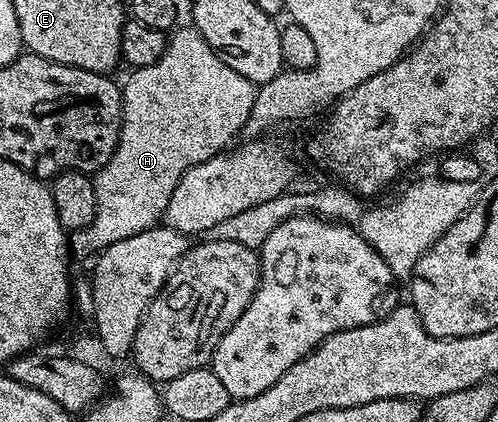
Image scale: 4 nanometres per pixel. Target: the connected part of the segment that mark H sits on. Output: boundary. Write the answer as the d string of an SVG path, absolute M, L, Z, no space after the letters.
M193 26L181 27L169 36L164 53L160 61L156 61L156 65L131 70L130 80L121 84L122 128L118 134L118 144L102 170L93 176L95 219L81 231L69 236L68 246L75 260L86 259L91 254L90 259L114 242L159 226L168 209L172 189L176 189L180 177L184 177L188 169L227 150L231 146L230 142L239 138L242 127L252 113L255 84L240 77L236 69L224 65L224 61L220 61L208 41L204 41L204 37L200 37Z

